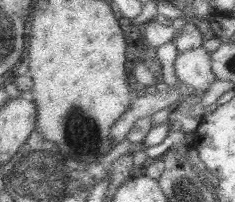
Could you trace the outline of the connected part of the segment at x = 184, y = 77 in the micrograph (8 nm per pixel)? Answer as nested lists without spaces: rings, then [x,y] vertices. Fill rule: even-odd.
[[[202,46],[177,52],[174,68],[179,82],[192,90],[202,90],[197,95],[204,95],[216,79],[212,72],[211,52]]]

